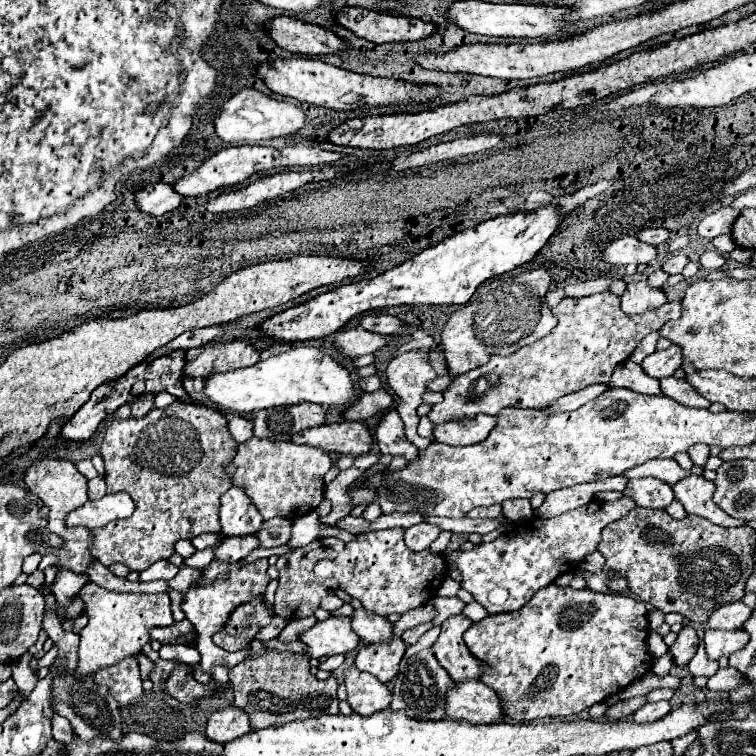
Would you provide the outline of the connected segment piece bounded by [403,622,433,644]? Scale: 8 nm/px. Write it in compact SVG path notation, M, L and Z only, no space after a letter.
M427 622L427 624L419 624L419 626L415 626L415 628L405 630L405 632L403 632L403 642L405 642L405 644L415 644L415 642L419 640L419 636L421 636L423 632L427 632L431 626L433 626L433 624Z

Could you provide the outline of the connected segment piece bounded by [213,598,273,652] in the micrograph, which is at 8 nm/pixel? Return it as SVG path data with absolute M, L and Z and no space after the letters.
M261 598L259 602L251 600L249 604L239 606L231 614L229 624L213 636L213 642L219 648L227 650L227 652L235 652L235 650L247 648L249 642L253 640L253 636L263 626L267 626L271 622L271 618L273 618L273 614L267 610L265 598Z

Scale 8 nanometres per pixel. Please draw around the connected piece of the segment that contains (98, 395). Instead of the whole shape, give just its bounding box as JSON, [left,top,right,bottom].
[61,376,137,440]

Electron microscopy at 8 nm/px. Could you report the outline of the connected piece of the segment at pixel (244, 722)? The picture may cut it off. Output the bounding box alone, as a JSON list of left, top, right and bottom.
[205,706,251,742]

